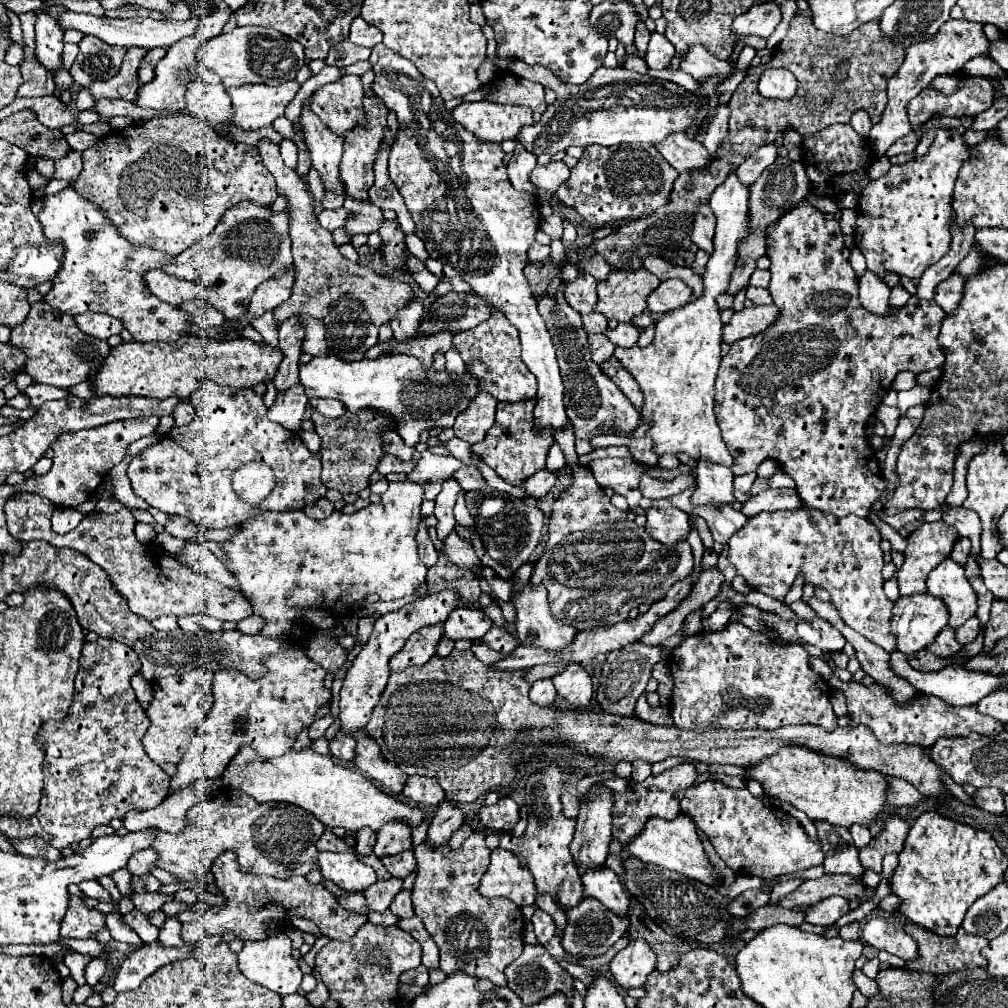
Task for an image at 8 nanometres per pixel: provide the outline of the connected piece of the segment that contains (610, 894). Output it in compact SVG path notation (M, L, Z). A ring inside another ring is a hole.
M602 868L602 872L586 872L586 876L582 876L582 884L584 896L598 898L608 910L612 910L620 918L628 916L632 902L630 896L624 892L614 870Z

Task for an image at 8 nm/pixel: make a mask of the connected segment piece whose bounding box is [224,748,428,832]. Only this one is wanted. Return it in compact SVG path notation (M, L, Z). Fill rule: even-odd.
M242 748L224 772L224 786L242 790L258 802L290 802L308 812L312 812L326 828L342 826L348 832L358 832L360 828L372 828L378 832L388 822L404 822L410 828L420 826L428 814L420 808L412 808L390 794L378 790L360 772L334 764L330 756L320 756L312 748L302 752L288 752L286 756L274 760L258 760L252 748Z

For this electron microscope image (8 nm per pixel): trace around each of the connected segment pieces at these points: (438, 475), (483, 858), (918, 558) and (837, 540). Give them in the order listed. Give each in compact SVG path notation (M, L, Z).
M426 450L418 460L418 466L408 474L408 480L424 486L424 500L434 500L442 490L442 482L451 478L460 466L462 462L458 462L454 456L440 458Z
M474 830L458 852L446 848L430 848L420 844L414 848L418 872L412 890L414 914L422 918L426 930L440 948L440 968L446 974L466 972L476 978L486 978L494 986L504 986L504 968L522 954L524 918L520 908L506 898L486 900L478 894L478 882L488 870L490 848L484 842L486 834Z
M944 520L932 522L932 524L924 522L916 532L912 532L908 536L908 548L904 552L906 560L904 560L902 568L896 572L900 594L902 596L910 596L914 592L926 592L926 584L924 584L926 576L930 574L932 568L936 568L940 562L944 562L950 556L950 552L954 548L954 544L958 542L958 538L960 538L958 530L954 526L946 526Z
M802 506L796 510L760 512L748 518L728 542L728 560L750 586L776 600L784 600L796 576L804 572L806 582L830 592L840 618L852 630L880 644L886 652L894 652L894 636L890 636L892 602L882 590L884 560L880 540L878 528L868 518L836 518Z

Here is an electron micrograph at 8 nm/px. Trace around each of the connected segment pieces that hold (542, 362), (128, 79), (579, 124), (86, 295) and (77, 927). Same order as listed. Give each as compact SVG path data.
M376 44L370 62L376 74L374 92L396 114L400 124L388 156L388 176L402 194L416 224L414 234L424 240L430 258L444 264L448 278L460 276L486 304L500 310L518 328L522 360L538 380L536 426L564 428L568 418L556 348L538 312L538 298L532 294L524 274L530 262L526 252L540 230L536 196L514 190L506 174L500 144L480 142L462 124L454 122L436 84L424 78L410 60L384 44Z
M128 48L118 74L112 76L110 80L100 80L90 86L94 98L122 98L132 102L140 86L136 72L146 52L148 52L146 48Z
M487 41L486 56L492 58L502 70L510 70L526 80L540 82L542 86L552 88L558 94L558 100L546 108L540 122L532 126L524 126L516 140L528 152L540 156L554 156L560 150L570 146L618 146L624 142L662 142L670 132L684 132L694 120L692 114L702 108L702 100L682 86L656 80L652 76L640 76L638 72L624 68L598 68L586 84L572 86L558 80L546 66L534 64L528 66L522 60L502 60L496 56L496 42Z
M74 188L48 194L36 218L40 220L50 242L62 242L66 246L62 268L52 280L52 290L44 296L44 302L52 308L70 316L84 312L114 316L136 342L176 342L190 332L188 328L196 322L196 318L190 318L184 310L176 310L168 302L162 302L150 294L144 284L144 274L148 270L158 270L164 264L172 264L174 256L154 248L130 244L124 236L120 236L116 226L110 224L106 212L102 212L102 208L94 202L84 200Z
M70 894L68 910L60 922L62 938L96 938L96 934L106 926L106 916L96 908L88 908L86 902Z

